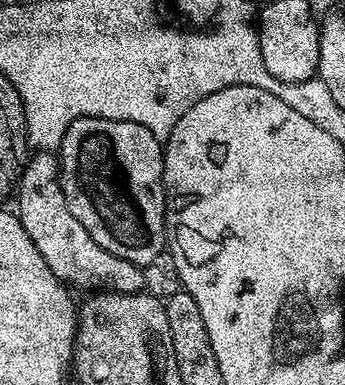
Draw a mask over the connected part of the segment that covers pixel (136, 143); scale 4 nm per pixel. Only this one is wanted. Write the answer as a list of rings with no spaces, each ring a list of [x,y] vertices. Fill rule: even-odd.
[[[83,117],[74,123],[64,133],[64,138],[58,150],[59,158],[59,180],[61,190],[63,191],[66,203],[69,204],[69,210],[74,213],[75,218],[85,227],[86,231],[98,247],[104,247],[110,251],[111,255],[116,255],[121,259],[128,259],[141,267],[148,267],[151,261],[156,261],[166,249],[166,230],[164,228],[164,214],[166,206],[164,204],[164,146],[146,127],[142,127],[133,121],[115,121],[114,119],[102,119],[101,117]]]

